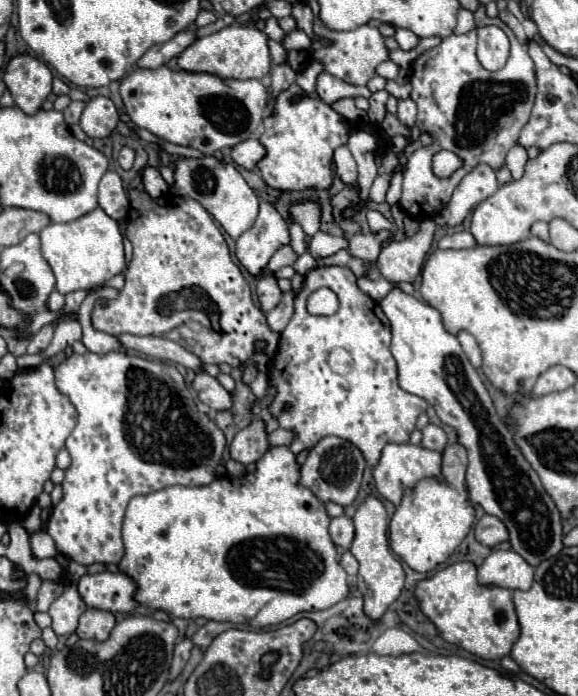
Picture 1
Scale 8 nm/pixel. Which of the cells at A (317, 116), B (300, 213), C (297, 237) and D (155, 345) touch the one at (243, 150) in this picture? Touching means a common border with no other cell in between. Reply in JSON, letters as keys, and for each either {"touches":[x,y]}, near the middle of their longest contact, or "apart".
{"A":{"touches":[264,148]},"B":"apart","C":"apart","D":"apart"}

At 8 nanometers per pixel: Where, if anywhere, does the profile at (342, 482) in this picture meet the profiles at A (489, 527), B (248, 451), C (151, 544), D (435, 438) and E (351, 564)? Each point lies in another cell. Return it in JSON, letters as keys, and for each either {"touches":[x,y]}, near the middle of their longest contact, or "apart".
{"A":"apart","B":"apart","C":{"touches":[308,487]},"D":"apart","E":"apart"}

